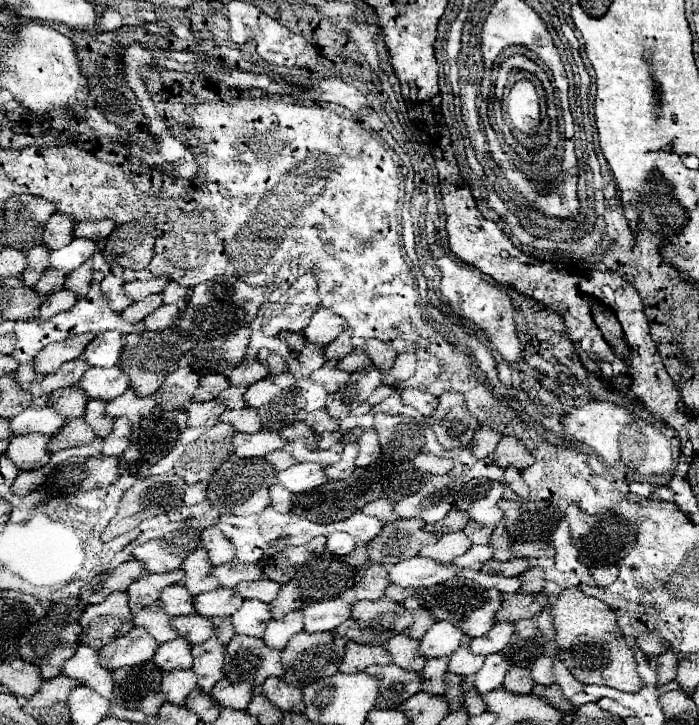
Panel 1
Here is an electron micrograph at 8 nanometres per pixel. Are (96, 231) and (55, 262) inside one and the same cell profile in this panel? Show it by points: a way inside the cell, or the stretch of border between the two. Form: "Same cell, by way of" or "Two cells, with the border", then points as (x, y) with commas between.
Two cells, with the border (73, 238), (93, 240), (96, 241), (99, 245)

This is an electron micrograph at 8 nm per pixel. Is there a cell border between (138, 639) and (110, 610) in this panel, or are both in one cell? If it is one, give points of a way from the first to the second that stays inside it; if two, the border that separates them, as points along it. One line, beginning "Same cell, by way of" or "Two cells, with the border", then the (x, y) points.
Two cells, with the border (99, 651), (117, 637), (126, 636), (135, 627)

